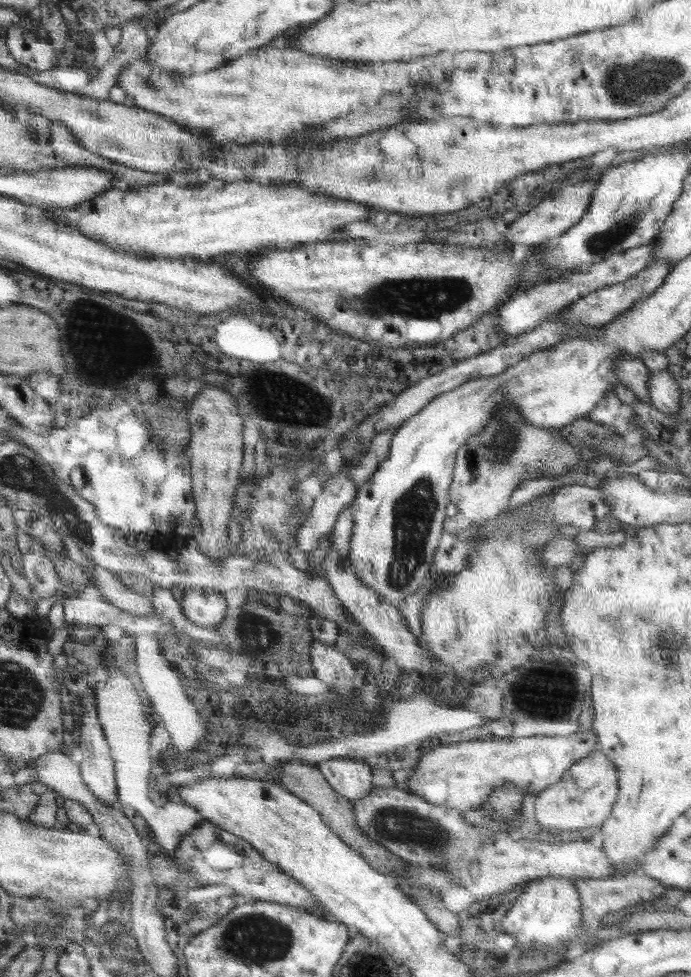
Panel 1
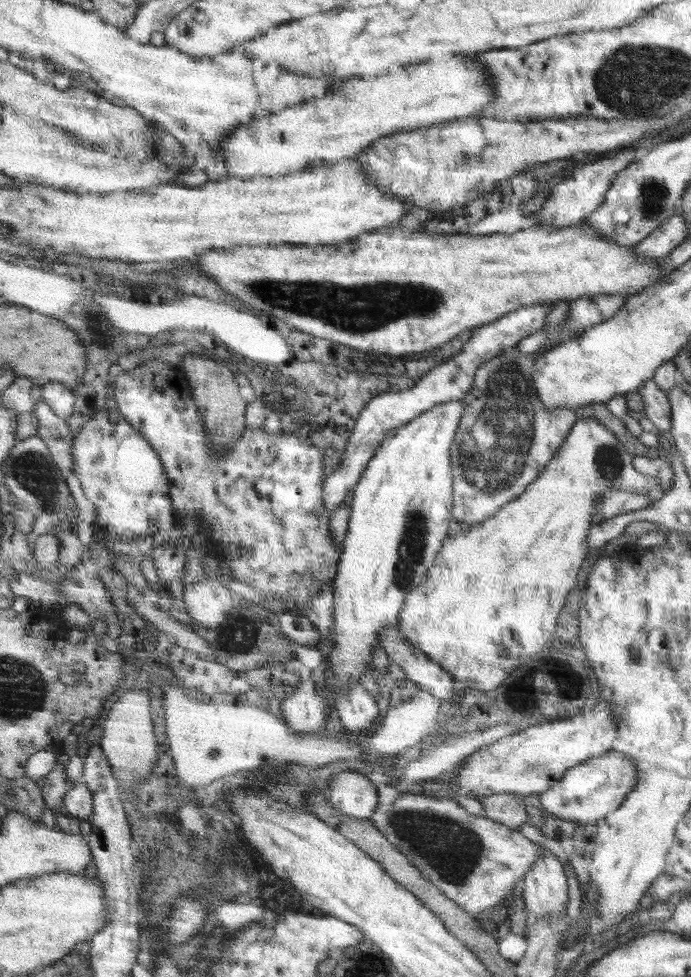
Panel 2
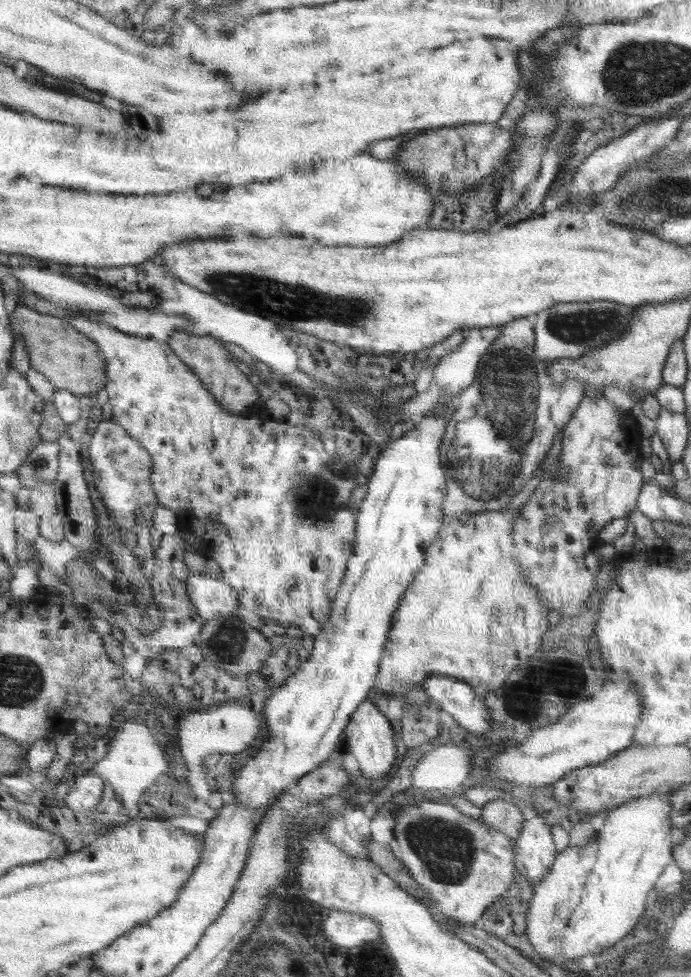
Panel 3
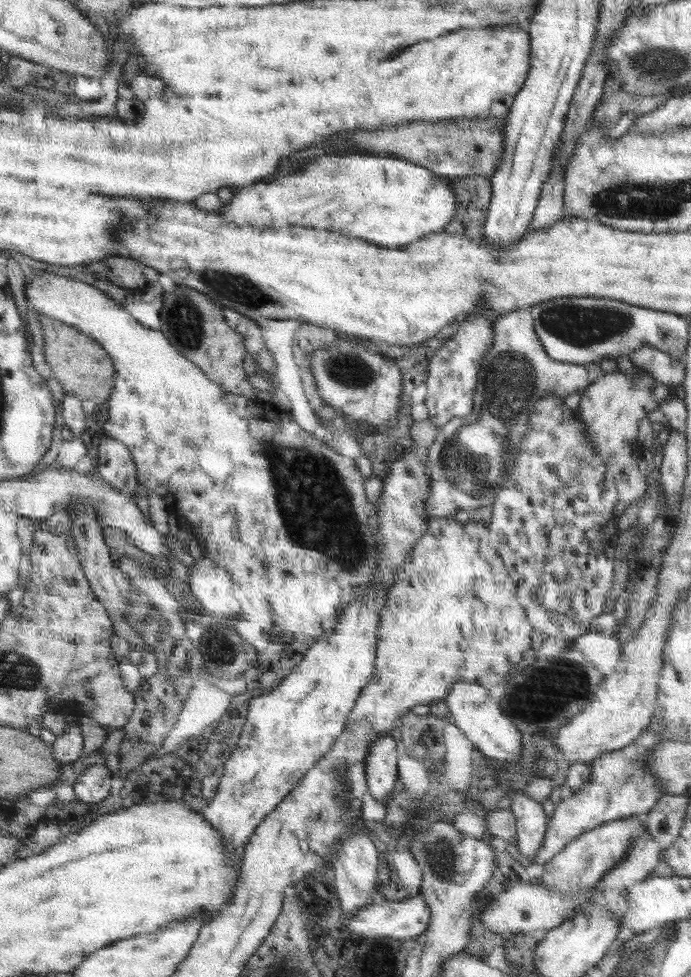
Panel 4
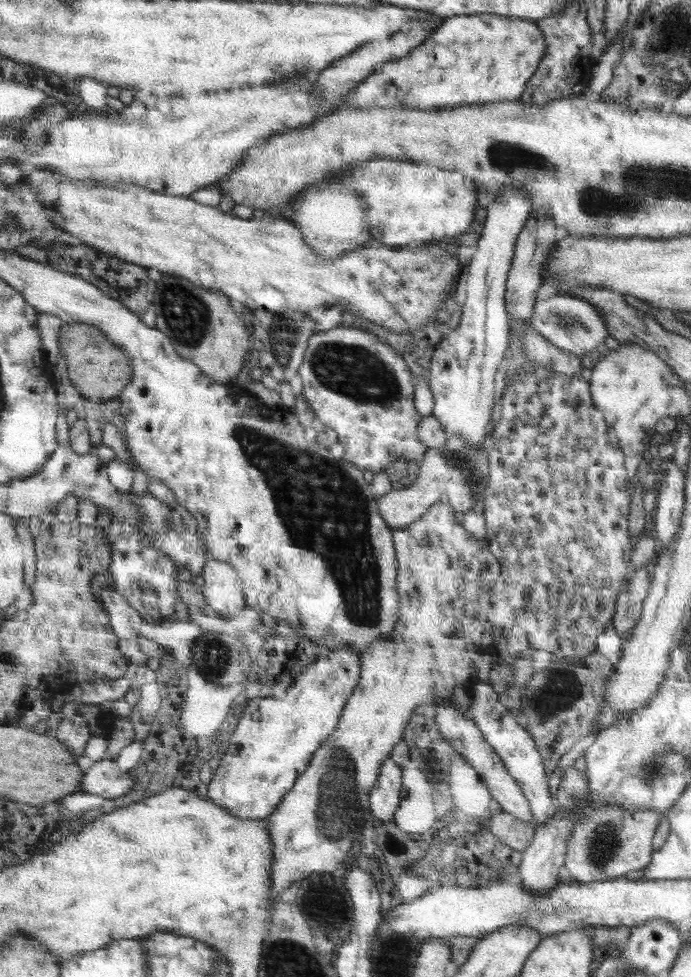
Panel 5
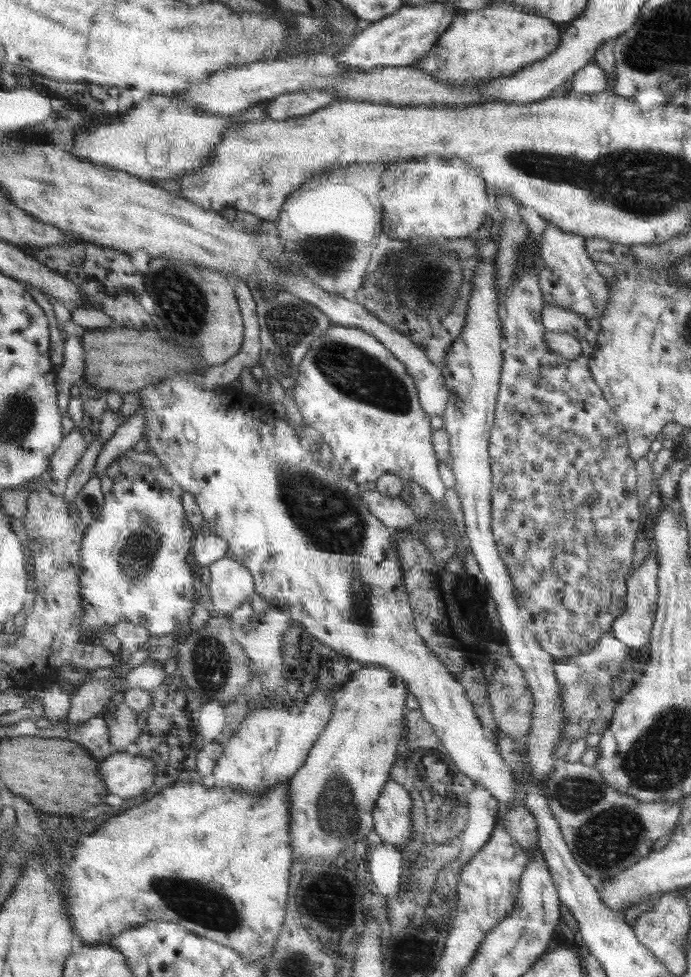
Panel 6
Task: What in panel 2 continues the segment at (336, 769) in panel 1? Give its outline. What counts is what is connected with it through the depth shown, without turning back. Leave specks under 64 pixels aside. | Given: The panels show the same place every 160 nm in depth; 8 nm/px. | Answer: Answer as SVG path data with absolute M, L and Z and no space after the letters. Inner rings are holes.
M356 771L335 774L329 787L330 804L346 816L368 821L379 805L377 790L370 779Z

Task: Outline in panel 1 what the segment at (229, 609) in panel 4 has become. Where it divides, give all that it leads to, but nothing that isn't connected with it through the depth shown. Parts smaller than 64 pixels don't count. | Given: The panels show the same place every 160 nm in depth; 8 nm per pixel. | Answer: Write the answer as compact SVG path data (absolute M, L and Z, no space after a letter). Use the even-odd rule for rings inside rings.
M199 588L187 590L181 601L183 615L194 624L216 627L227 616L227 605L220 592L206 592Z

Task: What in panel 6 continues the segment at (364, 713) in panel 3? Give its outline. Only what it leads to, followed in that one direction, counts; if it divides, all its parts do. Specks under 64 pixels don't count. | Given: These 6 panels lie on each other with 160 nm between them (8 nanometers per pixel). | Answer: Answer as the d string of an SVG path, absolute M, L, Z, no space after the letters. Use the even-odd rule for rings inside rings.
M393 779L382 792L374 810L374 829L383 841L401 852L412 836L412 798L403 785Z

